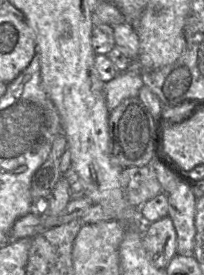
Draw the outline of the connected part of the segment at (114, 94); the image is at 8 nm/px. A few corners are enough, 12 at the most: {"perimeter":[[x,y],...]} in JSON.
{"perimeter":[[139,71],[119,72],[104,84],[108,111],[138,97]]}

